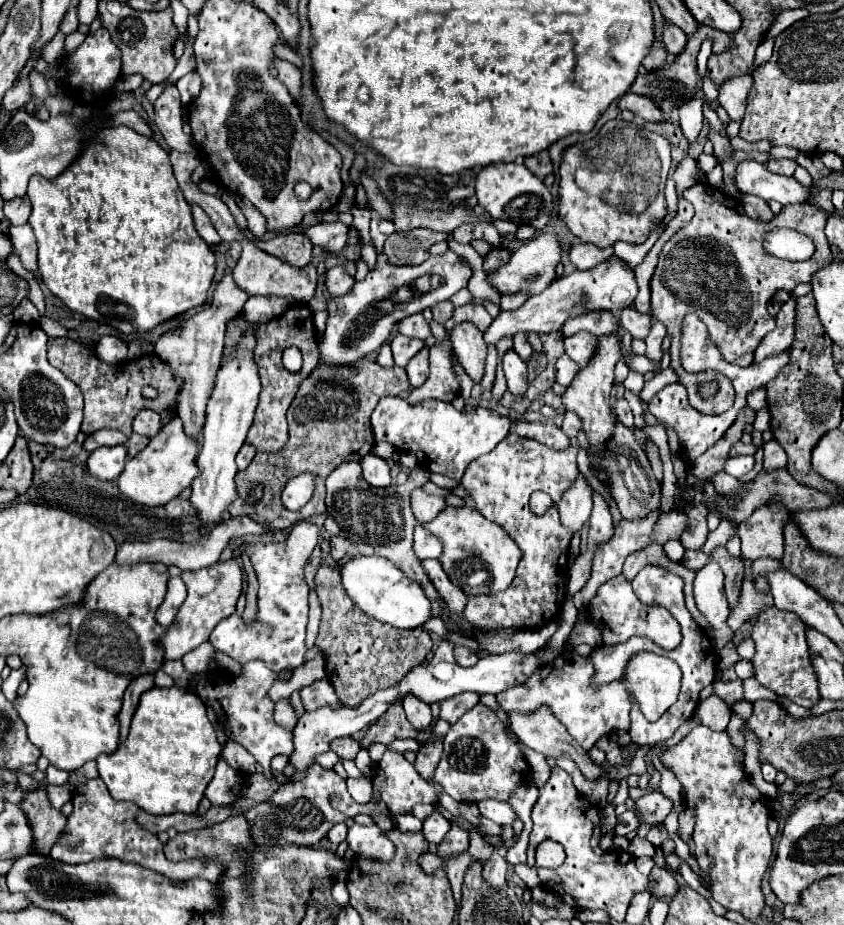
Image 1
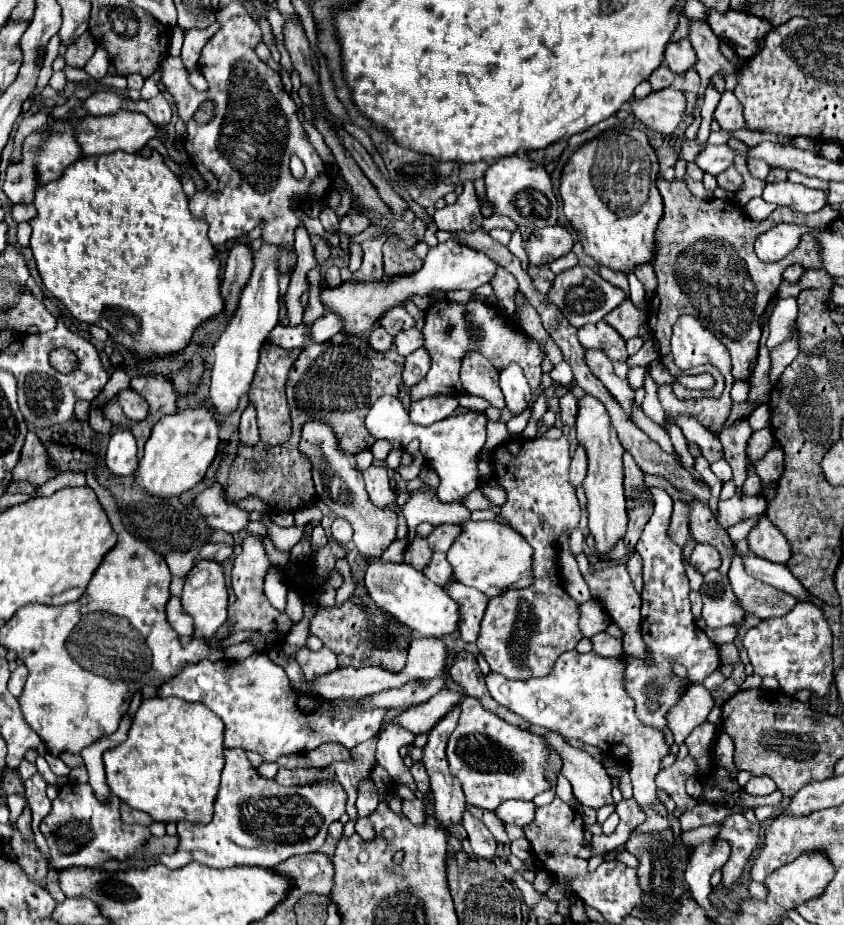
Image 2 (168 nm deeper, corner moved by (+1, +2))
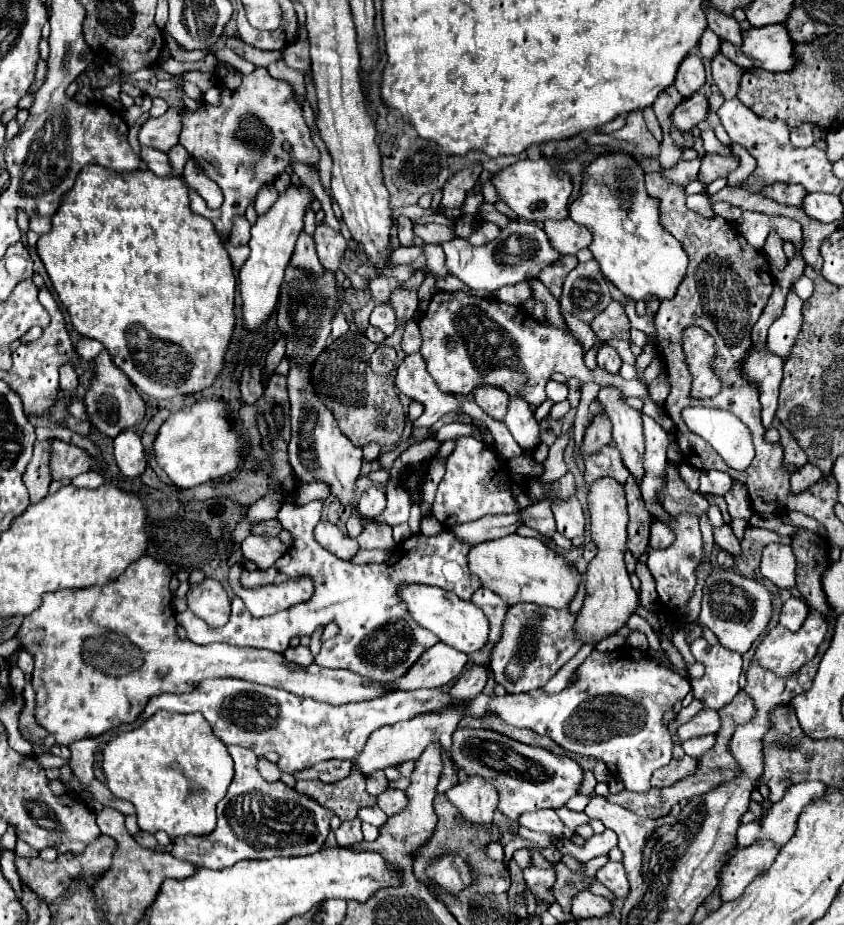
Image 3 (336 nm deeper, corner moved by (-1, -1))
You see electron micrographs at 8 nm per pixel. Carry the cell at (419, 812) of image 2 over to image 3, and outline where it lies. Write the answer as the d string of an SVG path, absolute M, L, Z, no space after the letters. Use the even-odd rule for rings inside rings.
M388 789L378 797L378 807L386 815L396 815L402 809L406 809L406 805L408 805L408 795L400 789Z

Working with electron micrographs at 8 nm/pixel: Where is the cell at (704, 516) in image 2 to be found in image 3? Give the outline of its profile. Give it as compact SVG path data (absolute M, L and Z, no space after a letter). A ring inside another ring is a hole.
M668 467L666 471L668 471L668 485L660 493L662 507L670 515L676 515L676 517L682 513L690 513L690 511L696 511L698 517L706 515L708 507L710 507L708 501L700 493L690 491L674 467Z

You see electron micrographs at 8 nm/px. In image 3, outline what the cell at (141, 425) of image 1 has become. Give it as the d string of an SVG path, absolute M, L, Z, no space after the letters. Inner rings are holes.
M102 351L96 359L94 359L94 379L92 385L84 397L86 403L86 411L90 415L92 425L102 431L108 437L116 437L120 431L124 429L132 429L134 425L138 425L144 415L146 415L146 403L142 399L142 395L134 389L134 385L130 383L130 379L112 363L108 351Z

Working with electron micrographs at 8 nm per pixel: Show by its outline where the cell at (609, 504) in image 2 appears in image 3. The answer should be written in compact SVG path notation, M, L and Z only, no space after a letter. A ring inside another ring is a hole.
M612 477L596 479L588 489L588 511L590 511L590 533L592 541L598 547L596 557L590 561L586 571L586 599L580 609L576 631L578 637L586 641L600 641L614 635L628 619L630 613L636 611L638 597L630 585L630 577L624 565L624 551L628 541L628 507L624 485Z

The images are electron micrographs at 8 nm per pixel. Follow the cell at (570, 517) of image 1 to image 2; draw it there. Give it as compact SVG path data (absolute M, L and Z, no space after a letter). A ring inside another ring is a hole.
M578 446L570 464L570 482L572 486L580 486L584 478L586 478L586 450Z

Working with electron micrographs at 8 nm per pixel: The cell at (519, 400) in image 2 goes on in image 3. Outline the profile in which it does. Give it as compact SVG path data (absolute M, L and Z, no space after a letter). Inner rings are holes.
M520 395L510 397L504 423L522 449L530 449L540 443L538 421L536 421L534 411L530 409L530 405L524 397L520 397Z

